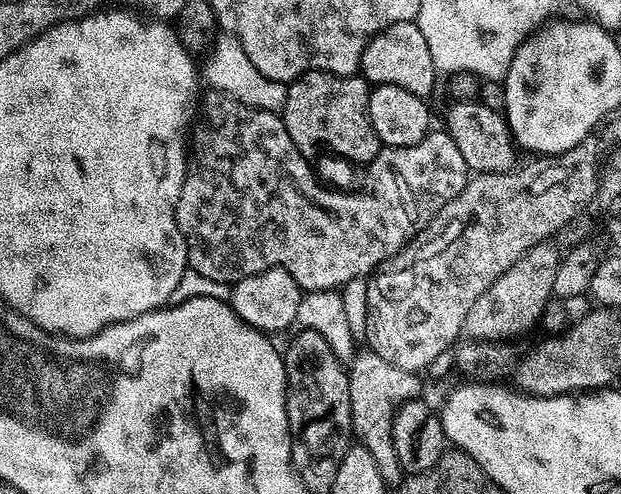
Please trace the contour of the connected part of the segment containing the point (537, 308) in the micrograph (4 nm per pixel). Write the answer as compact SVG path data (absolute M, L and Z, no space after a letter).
M546 241L527 249L499 281L495 281L483 293L471 310L467 312L467 321L463 321L463 335L466 340L478 343L501 343L513 341L525 335L541 322L541 315L547 301L554 298L555 269L559 269L562 252L557 251L556 242Z

